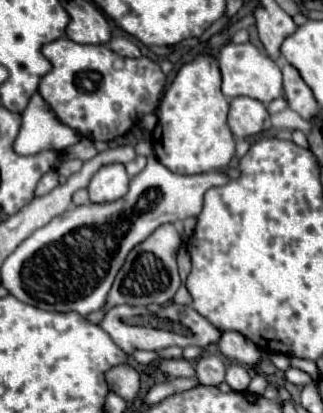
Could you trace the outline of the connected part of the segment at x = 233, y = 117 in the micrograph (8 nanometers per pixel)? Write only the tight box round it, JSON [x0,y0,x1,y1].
[228,97,272,139]

